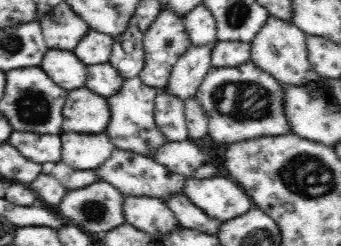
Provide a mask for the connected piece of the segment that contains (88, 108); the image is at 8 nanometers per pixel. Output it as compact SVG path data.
M78 88L68 91L63 117L63 132L103 133L109 125L111 110L106 97L88 88Z

